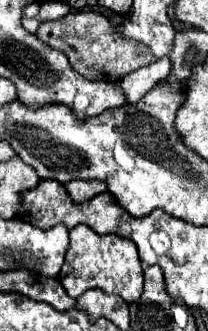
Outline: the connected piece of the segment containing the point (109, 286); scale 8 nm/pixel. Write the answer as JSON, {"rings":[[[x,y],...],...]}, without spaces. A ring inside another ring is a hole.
{"rings":[[[78,225],[70,231],[70,247],[58,281],[74,299],[88,289],[102,289],[106,293],[120,295],[126,303],[134,303],[142,295],[142,265],[136,245],[124,237],[96,235],[86,225]]]}

